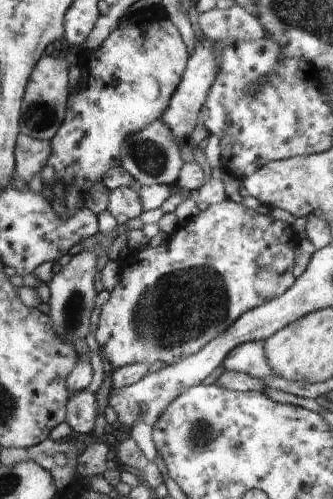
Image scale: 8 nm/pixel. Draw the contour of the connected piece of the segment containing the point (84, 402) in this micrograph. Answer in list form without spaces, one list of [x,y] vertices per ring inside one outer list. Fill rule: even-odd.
[[[88,389],[71,392],[66,405],[66,423],[77,432],[77,436],[89,434],[95,427],[97,408],[95,394]]]

